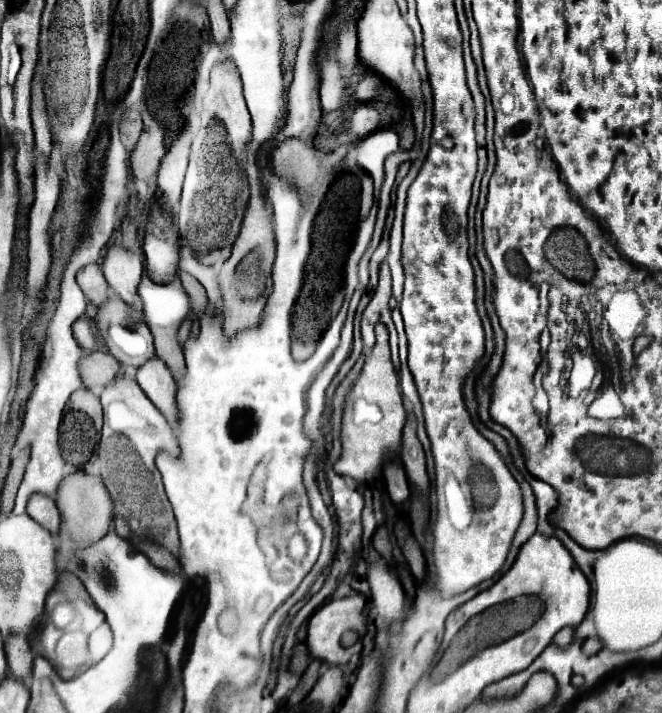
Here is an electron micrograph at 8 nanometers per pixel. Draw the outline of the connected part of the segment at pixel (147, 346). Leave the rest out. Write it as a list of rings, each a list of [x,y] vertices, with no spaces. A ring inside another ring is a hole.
[[[112,295],[98,311],[98,329],[104,339],[104,345],[108,351],[124,365],[130,369],[142,367],[148,359],[152,359],[154,353],[154,343],[152,343],[152,333],[144,321],[144,315],[132,307],[128,307],[124,301],[120,301],[116,295]]]

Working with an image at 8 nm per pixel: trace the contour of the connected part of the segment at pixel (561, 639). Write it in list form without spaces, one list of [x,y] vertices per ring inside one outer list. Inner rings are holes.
[[[566,627],[566,629],[562,629],[558,635],[554,636],[553,642],[559,647],[567,647],[573,642],[574,638],[574,629],[571,627]]]

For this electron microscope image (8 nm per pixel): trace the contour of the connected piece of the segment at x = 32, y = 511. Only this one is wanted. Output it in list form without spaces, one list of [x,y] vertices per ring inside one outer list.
[[[32,495],[28,501],[28,515],[40,523],[44,529],[48,529],[52,535],[58,535],[60,529],[60,513],[56,503],[46,495]]]

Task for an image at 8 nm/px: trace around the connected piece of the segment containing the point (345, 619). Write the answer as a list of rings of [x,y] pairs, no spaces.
[[[356,593],[356,595],[350,595],[350,597],[342,597],[342,599],[330,599],[326,605],[322,605],[312,617],[310,617],[310,623],[308,623],[308,647],[310,647],[310,653],[314,657],[318,657],[320,661],[328,663],[328,665],[346,665],[350,661],[350,657],[354,653],[360,653],[360,645],[356,647],[350,647],[350,649],[342,649],[340,645],[340,637],[344,631],[350,631],[350,629],[358,629],[366,633],[366,625],[368,625],[368,615],[364,613],[364,605],[366,605],[366,597]]]

